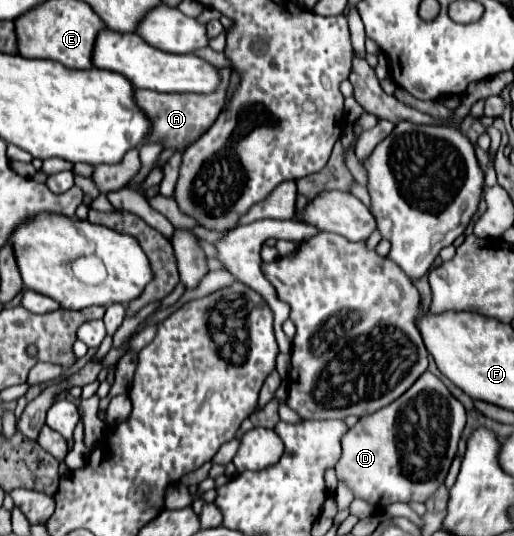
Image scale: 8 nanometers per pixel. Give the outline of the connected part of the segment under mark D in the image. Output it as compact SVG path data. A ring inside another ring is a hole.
M426 371L392 405L386 405L386 409L378 409L378 413L364 415L354 427L346 431L346 435L342 437L342 457L336 463L336 473L354 491L356 497L374 503L378 509L396 501L424 503L440 487L440 483L444 483L448 467L456 455L464 425L464 405L446 389L446 385L436 375Z

